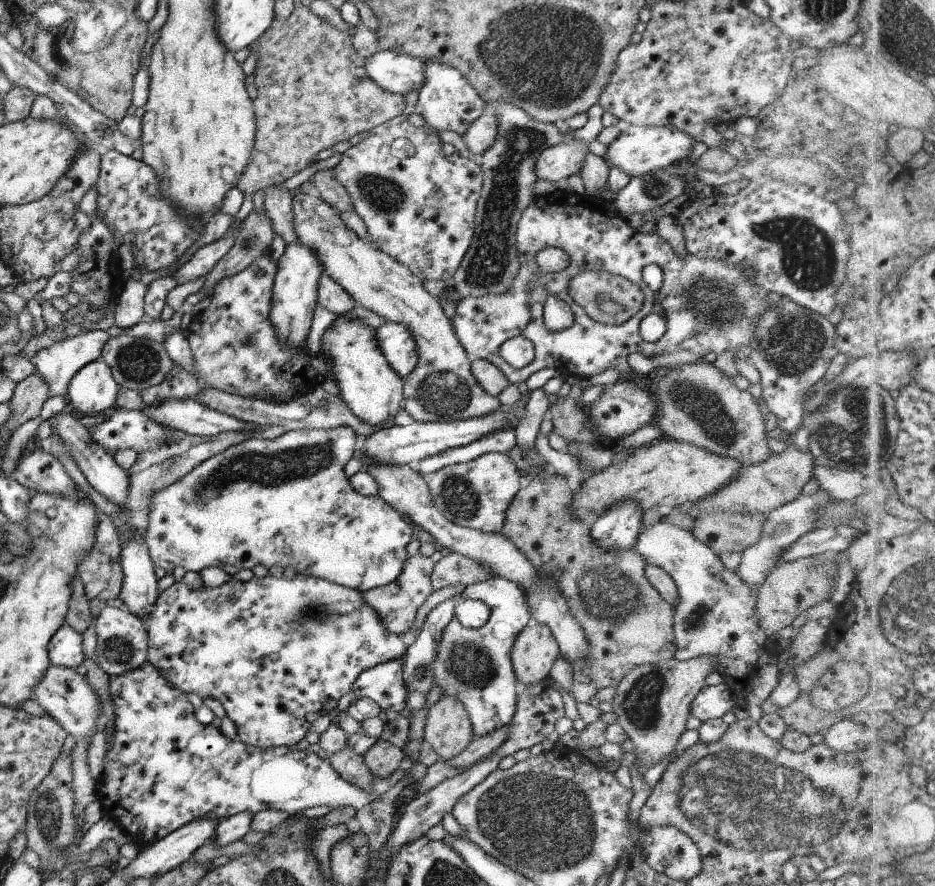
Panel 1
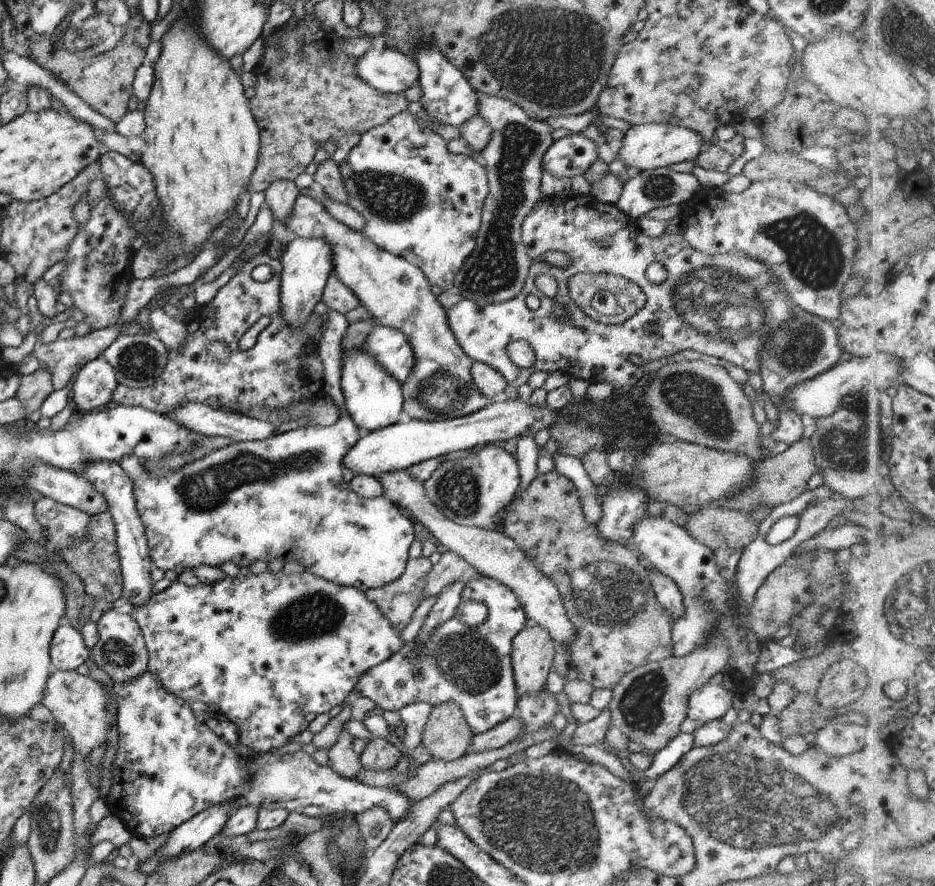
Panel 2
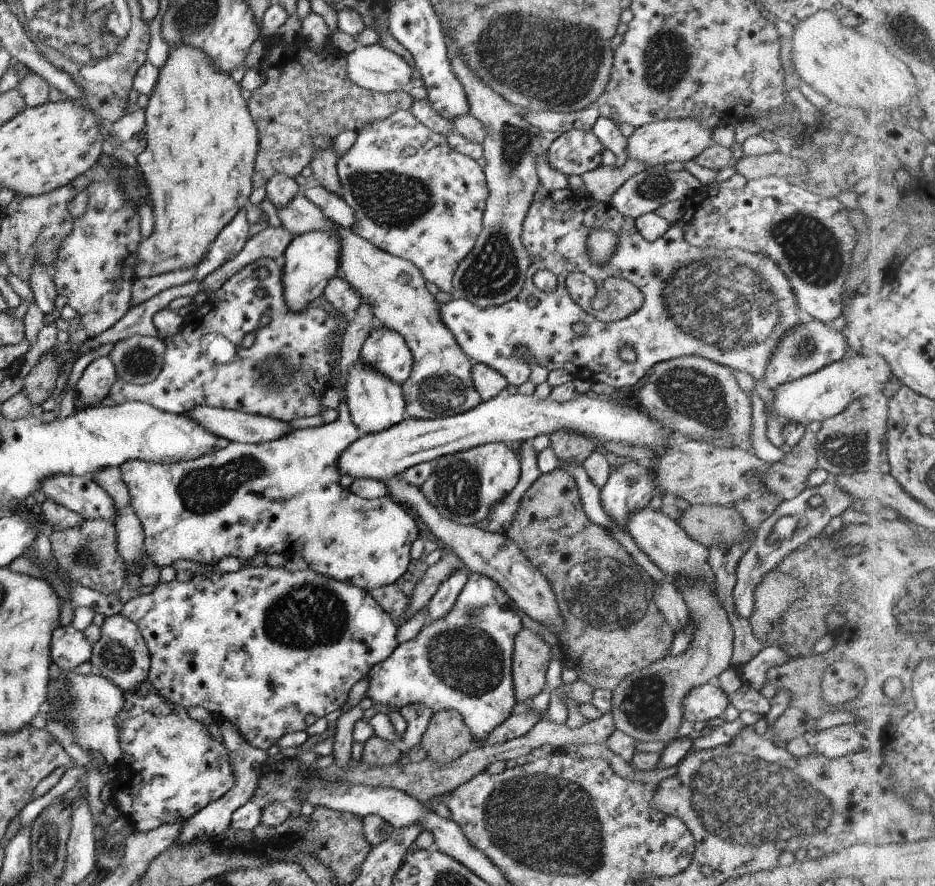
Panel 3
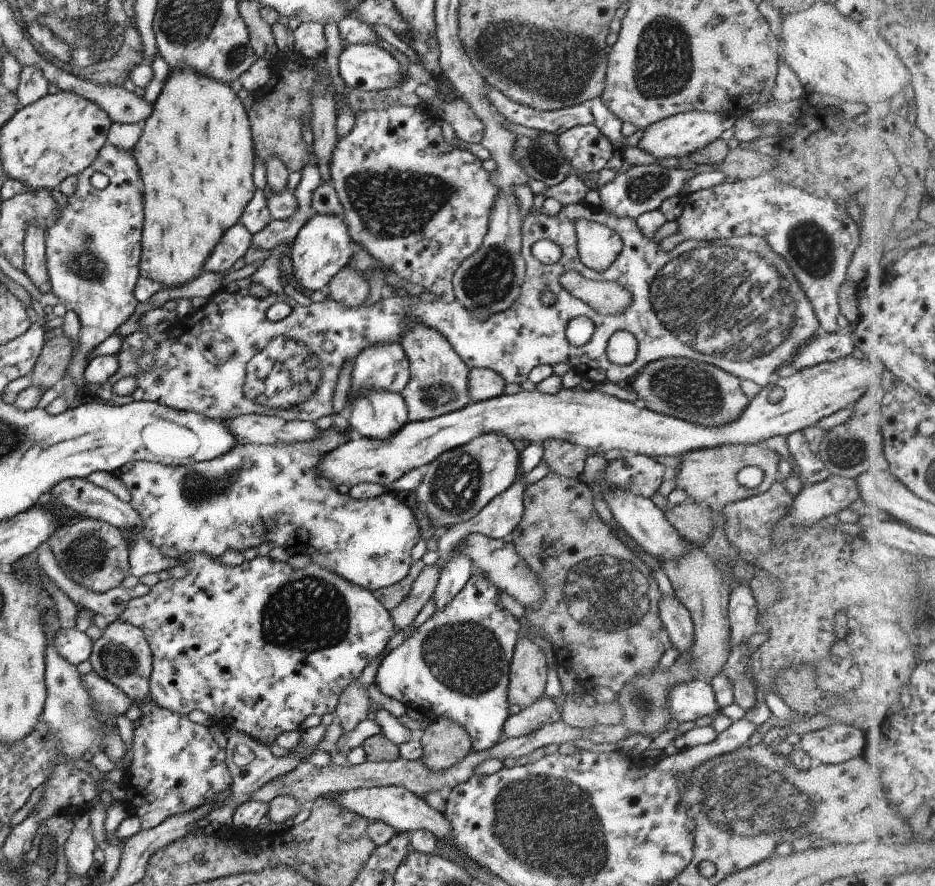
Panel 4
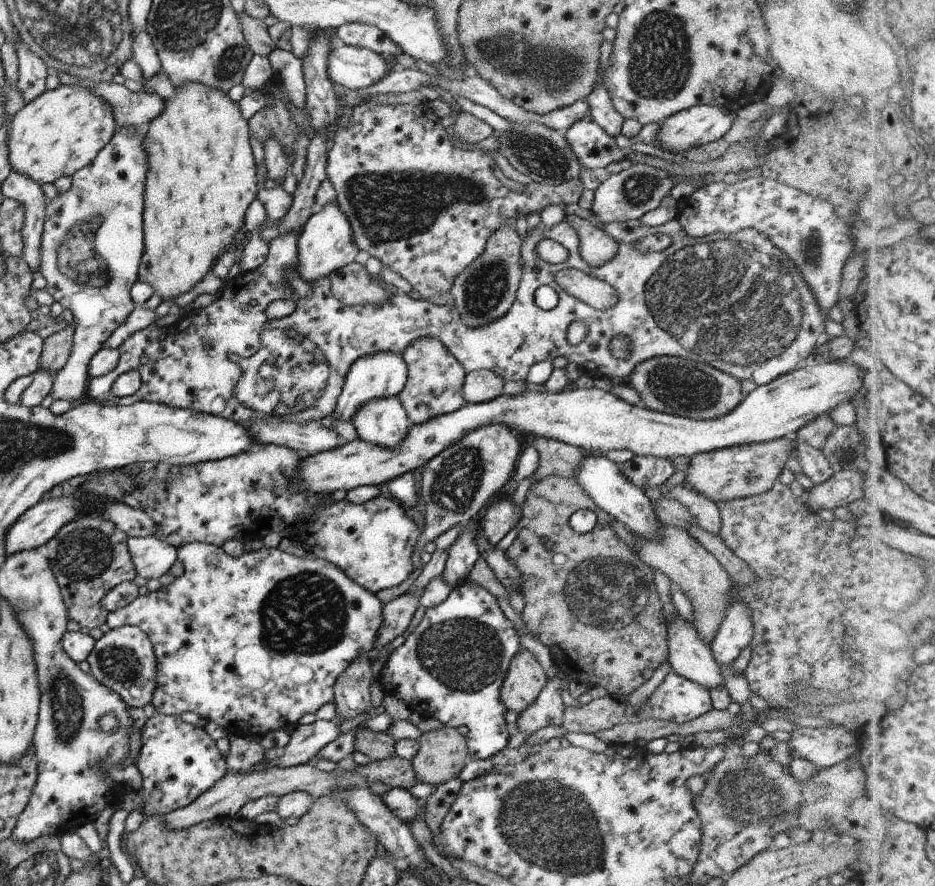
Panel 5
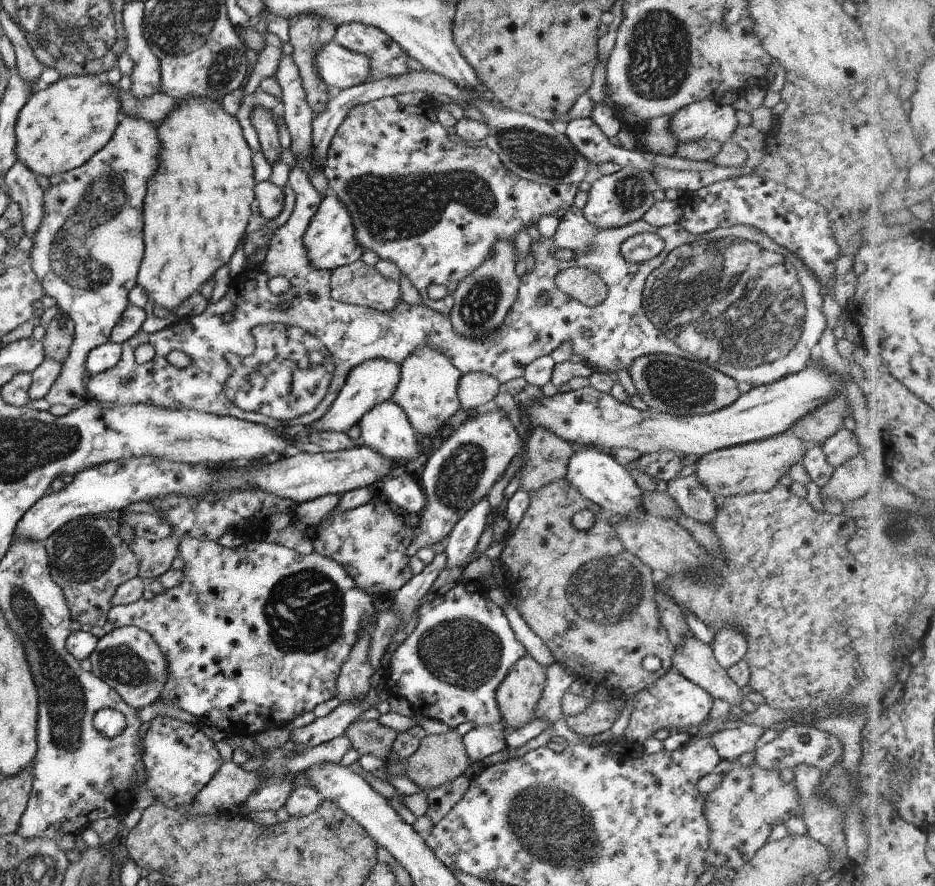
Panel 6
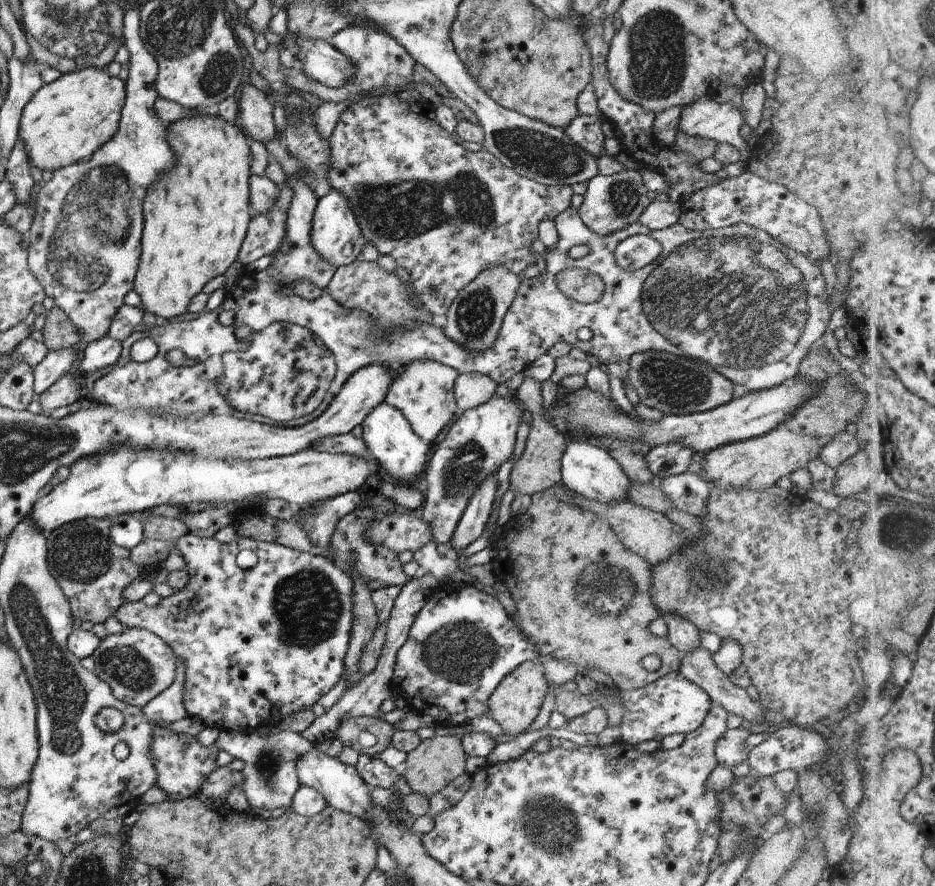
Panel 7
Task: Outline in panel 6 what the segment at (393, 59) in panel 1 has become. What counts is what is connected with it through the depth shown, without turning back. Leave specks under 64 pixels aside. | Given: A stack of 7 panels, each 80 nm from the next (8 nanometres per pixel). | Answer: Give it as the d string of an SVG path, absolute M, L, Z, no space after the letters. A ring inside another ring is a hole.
M336 42L327 43L322 45L314 56L314 66L317 69L318 77L326 84L328 88L334 86L337 90L354 87L365 83L370 76L370 62L369 57L358 52L350 51L349 49L339 46Z

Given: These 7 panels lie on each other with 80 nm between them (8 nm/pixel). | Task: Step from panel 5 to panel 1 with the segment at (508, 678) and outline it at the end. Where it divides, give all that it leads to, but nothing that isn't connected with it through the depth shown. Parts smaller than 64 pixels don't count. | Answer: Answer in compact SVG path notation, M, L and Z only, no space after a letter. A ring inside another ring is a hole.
M539 623L525 625L515 637L510 650L510 661L518 687L547 677L556 658L558 644L549 627Z

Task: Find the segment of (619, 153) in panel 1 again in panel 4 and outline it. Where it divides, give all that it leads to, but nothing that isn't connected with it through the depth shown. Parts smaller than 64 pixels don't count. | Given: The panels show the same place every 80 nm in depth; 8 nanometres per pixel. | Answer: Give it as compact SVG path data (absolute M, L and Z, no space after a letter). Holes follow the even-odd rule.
M705 111L677 113L646 126L643 129L641 138L637 141L636 147L659 160L669 157L689 156L692 152L701 150L710 142L719 139L720 134L727 128L732 129L735 119L736 117L733 115Z

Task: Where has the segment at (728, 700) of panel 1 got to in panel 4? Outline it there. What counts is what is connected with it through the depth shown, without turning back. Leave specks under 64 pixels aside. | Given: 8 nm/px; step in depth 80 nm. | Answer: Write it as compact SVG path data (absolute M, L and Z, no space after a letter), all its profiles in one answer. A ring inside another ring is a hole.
M705 680L676 683L666 695L666 711L678 724L695 721L701 716L713 716L722 707L715 702L713 689Z

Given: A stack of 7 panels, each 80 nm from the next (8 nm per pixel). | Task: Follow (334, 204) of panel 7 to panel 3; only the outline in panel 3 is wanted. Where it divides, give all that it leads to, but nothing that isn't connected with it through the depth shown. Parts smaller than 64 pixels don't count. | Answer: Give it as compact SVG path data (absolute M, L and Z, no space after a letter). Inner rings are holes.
M311 231L293 236L282 254L284 264L281 266L283 300L290 311L304 311L309 307L309 302L316 301L322 295L329 279L339 274L339 253L340 242L335 232Z

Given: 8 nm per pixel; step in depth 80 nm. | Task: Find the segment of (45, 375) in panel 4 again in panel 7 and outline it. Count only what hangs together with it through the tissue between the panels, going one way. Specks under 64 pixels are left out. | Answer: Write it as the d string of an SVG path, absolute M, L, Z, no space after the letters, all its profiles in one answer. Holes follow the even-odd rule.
M59 307L49 310L41 331L48 352L72 347L80 339L73 323Z

